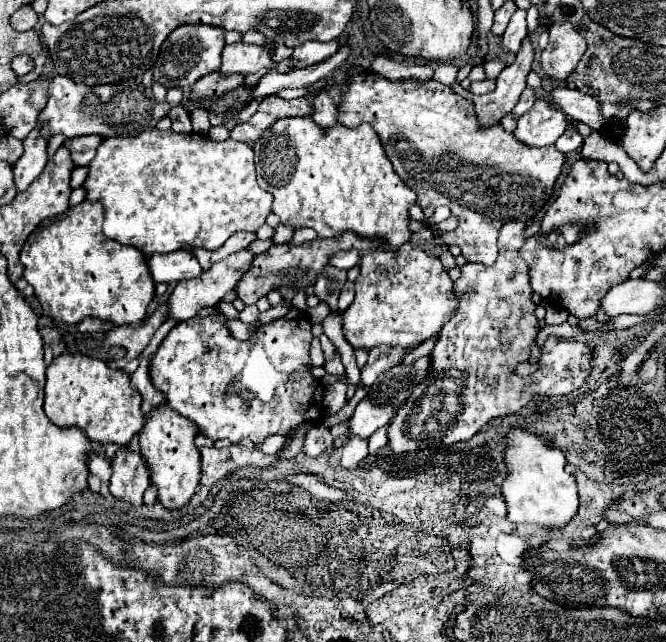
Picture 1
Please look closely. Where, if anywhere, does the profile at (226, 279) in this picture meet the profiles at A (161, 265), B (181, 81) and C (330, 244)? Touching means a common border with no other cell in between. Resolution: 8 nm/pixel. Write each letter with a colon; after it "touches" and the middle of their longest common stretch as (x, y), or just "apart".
A: touches (191, 278)
B: apart
C: touches (245, 271)

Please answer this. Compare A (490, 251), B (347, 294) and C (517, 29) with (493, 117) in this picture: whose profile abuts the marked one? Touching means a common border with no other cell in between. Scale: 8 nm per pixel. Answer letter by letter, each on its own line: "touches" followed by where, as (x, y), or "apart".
A: touches (473, 108)
B: apart
C: touches (520, 45)

